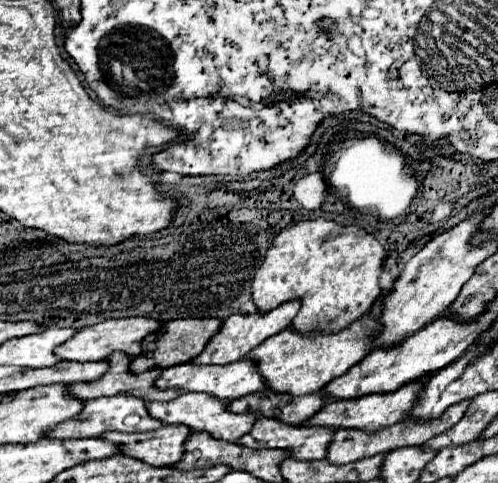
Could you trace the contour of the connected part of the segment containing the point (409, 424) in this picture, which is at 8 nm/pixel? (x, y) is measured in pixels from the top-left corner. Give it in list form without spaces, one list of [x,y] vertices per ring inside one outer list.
[[[460,401],[460,403],[454,403],[450,405],[450,409],[446,409],[446,413],[438,419],[428,419],[428,421],[416,421],[416,419],[406,419],[402,423],[394,423],[386,429],[380,429],[378,433],[366,433],[364,429],[338,429],[334,433],[334,441],[330,443],[330,453],[326,459],[330,459],[332,463],[338,463],[338,465],[344,465],[344,463],[352,463],[352,461],[358,461],[362,457],[372,457],[376,453],[388,453],[396,447],[402,447],[402,445],[424,445],[430,437],[438,435],[438,433],[444,433],[446,429],[450,429],[452,425],[456,425],[460,421],[460,417],[466,413],[466,407],[470,405],[472,401]]]

